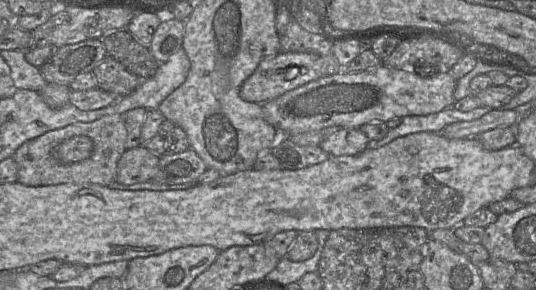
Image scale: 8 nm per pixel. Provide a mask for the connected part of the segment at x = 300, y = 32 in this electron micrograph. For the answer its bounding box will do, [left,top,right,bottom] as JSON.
[280,19,342,75]

